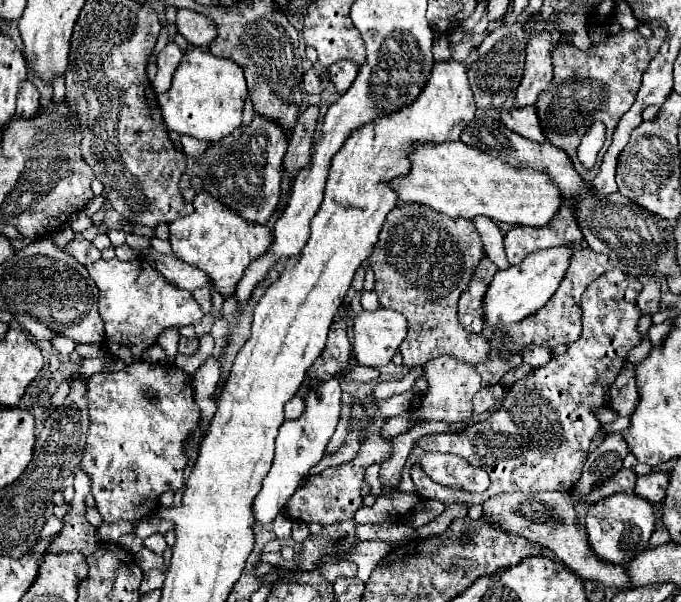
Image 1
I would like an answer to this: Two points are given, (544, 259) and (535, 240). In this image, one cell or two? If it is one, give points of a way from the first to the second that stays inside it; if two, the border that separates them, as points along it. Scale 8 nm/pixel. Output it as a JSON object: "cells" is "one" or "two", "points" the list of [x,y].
{"cells":"two","points":[[510,265],[520,264],[529,254],[532,254],[533,252],[538,252],[539,250],[554,248],[557,246],[568,245]]}

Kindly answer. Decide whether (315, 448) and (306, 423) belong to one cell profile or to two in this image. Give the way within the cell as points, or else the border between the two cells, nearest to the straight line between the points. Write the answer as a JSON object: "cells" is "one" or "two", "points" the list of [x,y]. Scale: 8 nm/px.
{"cells":"one","points":[[318,432]]}

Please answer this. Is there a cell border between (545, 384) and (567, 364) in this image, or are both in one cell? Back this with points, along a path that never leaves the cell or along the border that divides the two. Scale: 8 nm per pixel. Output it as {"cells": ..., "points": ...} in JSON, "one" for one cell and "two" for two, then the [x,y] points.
{"cells":"one","points":[[559,378]]}

